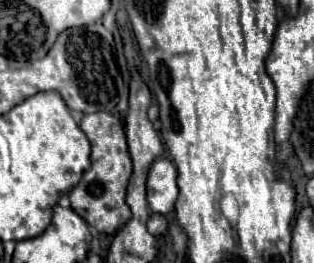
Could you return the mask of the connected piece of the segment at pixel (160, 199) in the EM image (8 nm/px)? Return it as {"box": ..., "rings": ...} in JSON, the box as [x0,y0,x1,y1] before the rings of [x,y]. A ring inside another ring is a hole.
{"box":[148,157,178,215],"rings":[[[160,157],[154,161],[150,167],[148,175],[148,203],[154,213],[168,215],[174,211],[174,203],[178,197],[178,187],[176,187],[176,167],[170,159]]]}

